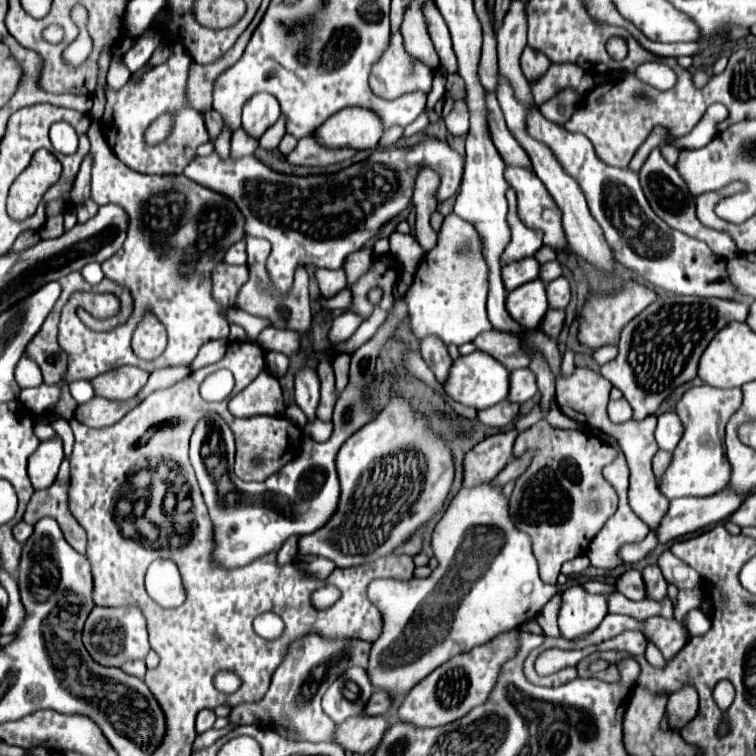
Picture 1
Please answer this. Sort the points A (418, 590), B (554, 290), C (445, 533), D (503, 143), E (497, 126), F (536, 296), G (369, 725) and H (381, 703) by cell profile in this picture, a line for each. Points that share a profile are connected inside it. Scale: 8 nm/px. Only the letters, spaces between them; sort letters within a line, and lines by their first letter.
A C
B
D E
F
G
H

